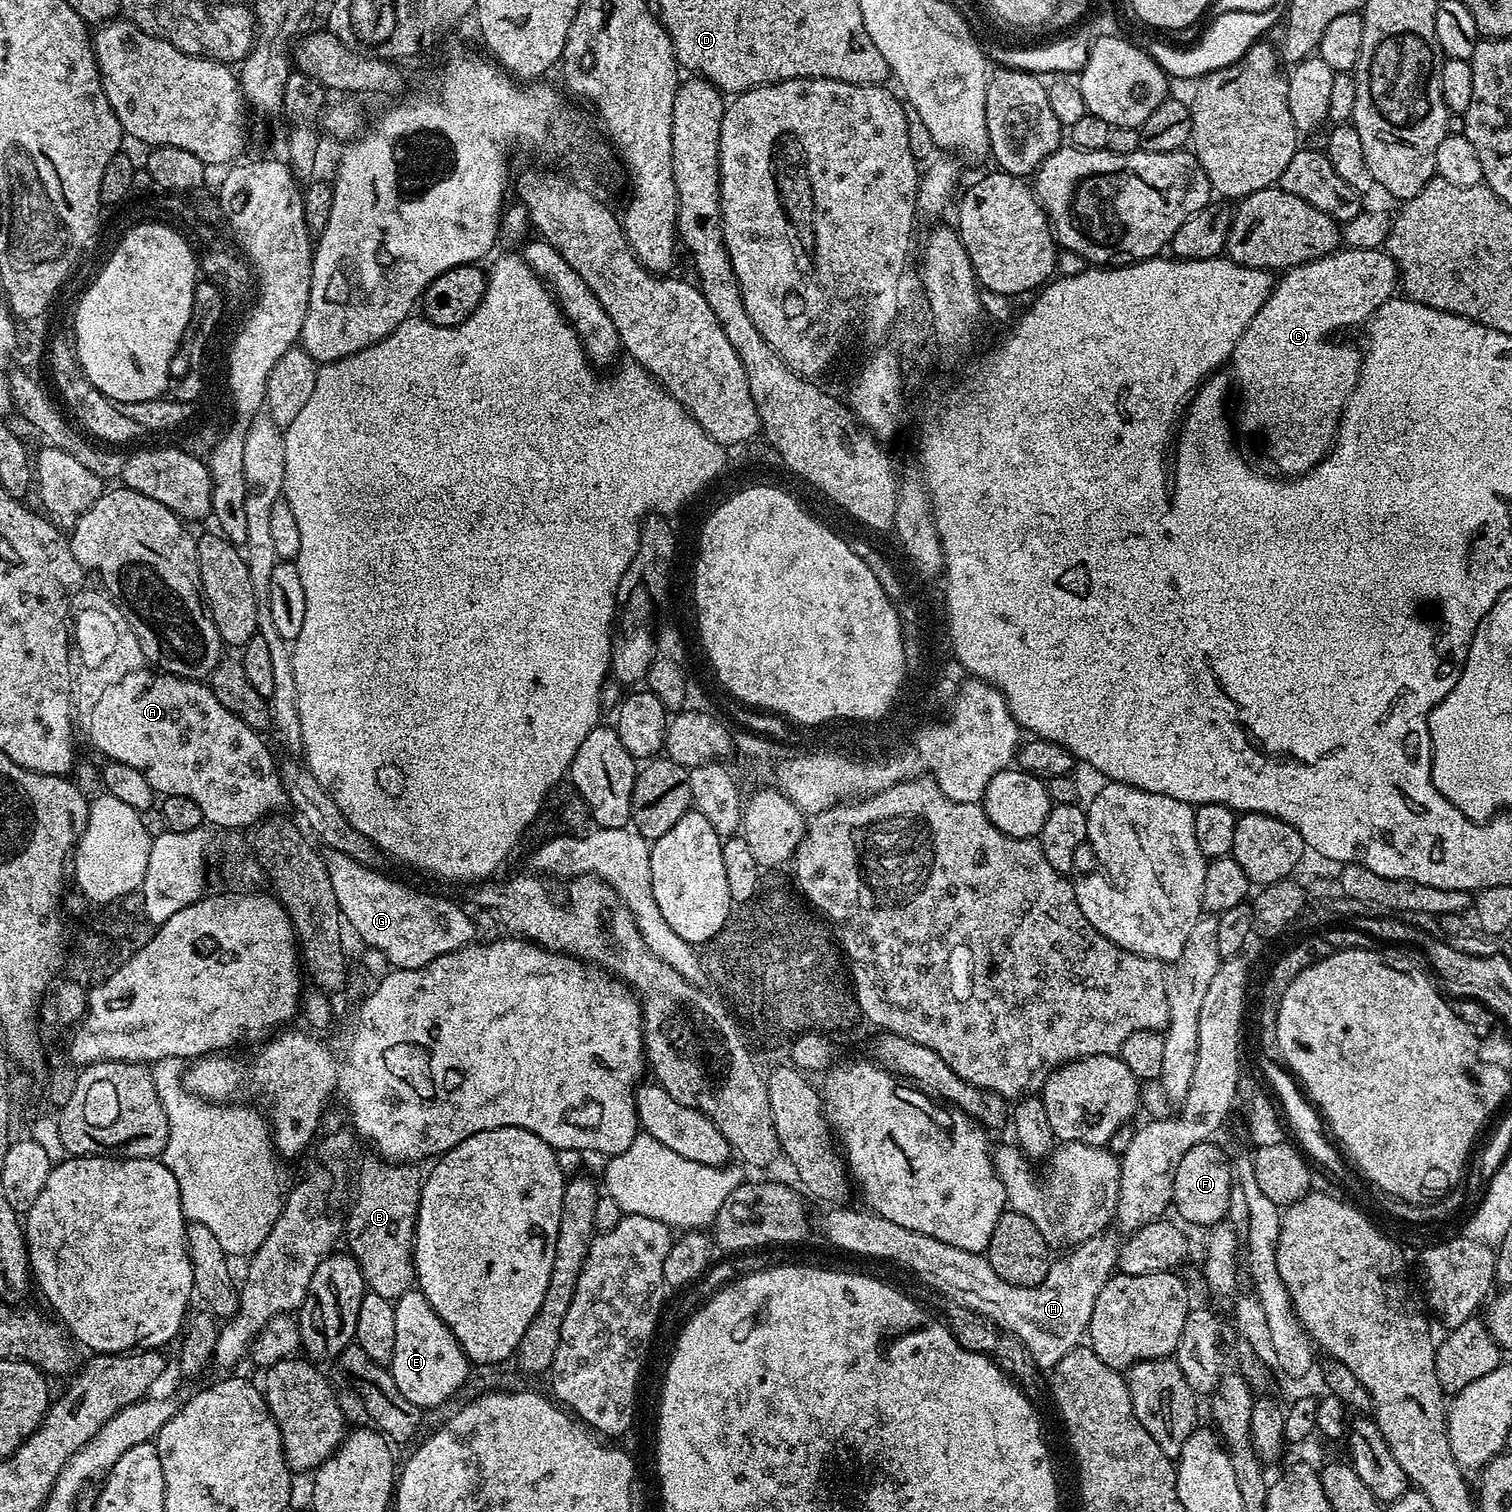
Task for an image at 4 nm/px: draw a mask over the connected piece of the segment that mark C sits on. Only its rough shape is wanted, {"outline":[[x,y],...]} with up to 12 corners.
{"outline":[[1387,251],[1287,269],[1232,351],[1284,478],[1329,452],[1359,347],[1393,299]]}

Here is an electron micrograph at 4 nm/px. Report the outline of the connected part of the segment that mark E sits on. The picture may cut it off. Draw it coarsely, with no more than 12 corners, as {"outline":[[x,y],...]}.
{"outline":[[418,1290],[394,1301],[398,1390],[422,1410],[470,1361]]}

